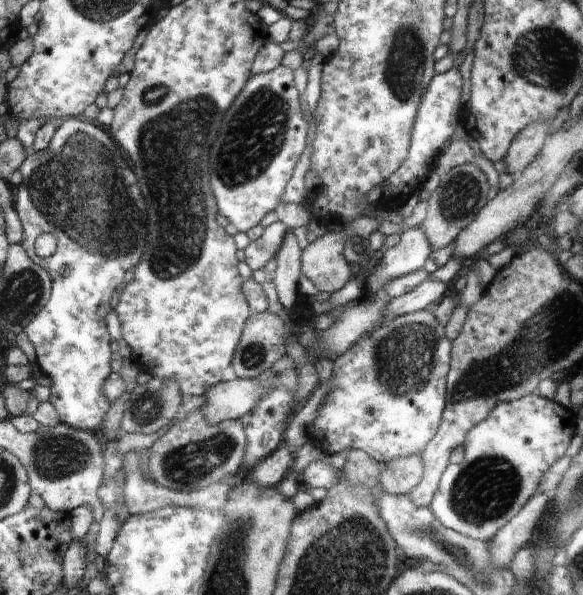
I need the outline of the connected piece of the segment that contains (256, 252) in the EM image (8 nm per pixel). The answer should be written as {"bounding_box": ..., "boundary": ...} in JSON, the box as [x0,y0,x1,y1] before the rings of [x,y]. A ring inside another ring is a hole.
{"bounding_box":[244,221,288,272],"boundary":[[[277,221],[264,228],[262,236],[255,242],[251,241],[244,249],[245,262],[253,272],[261,270],[271,258],[276,256],[287,231],[288,228],[281,221]]]}

